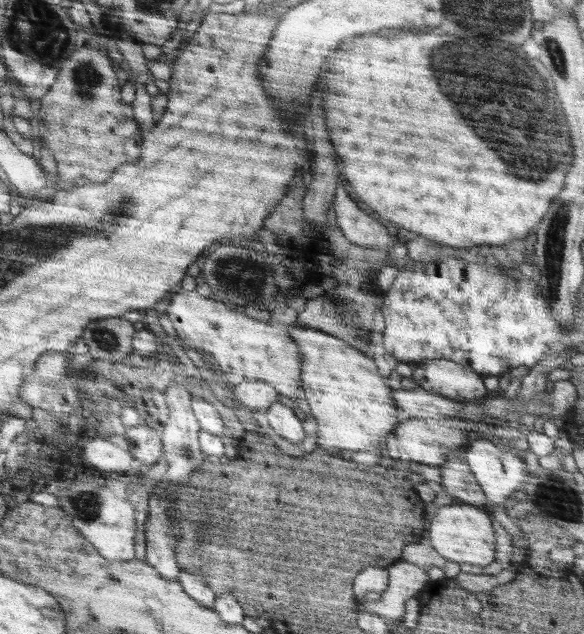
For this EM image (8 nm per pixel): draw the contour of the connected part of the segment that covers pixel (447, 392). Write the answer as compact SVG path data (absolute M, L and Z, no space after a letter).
M448 359L420 361L411 377L420 388L461 404L488 394L480 374Z

